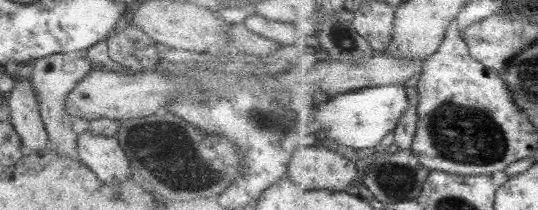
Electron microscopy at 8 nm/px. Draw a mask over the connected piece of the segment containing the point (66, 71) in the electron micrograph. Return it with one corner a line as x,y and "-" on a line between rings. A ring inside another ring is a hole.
79,52
56,53
34,61
34,73
30,76
33,88
38,92
39,110
49,138
49,148
62,157
77,157
78,135
72,129
72,116
66,111
66,94
91,71
92,62

